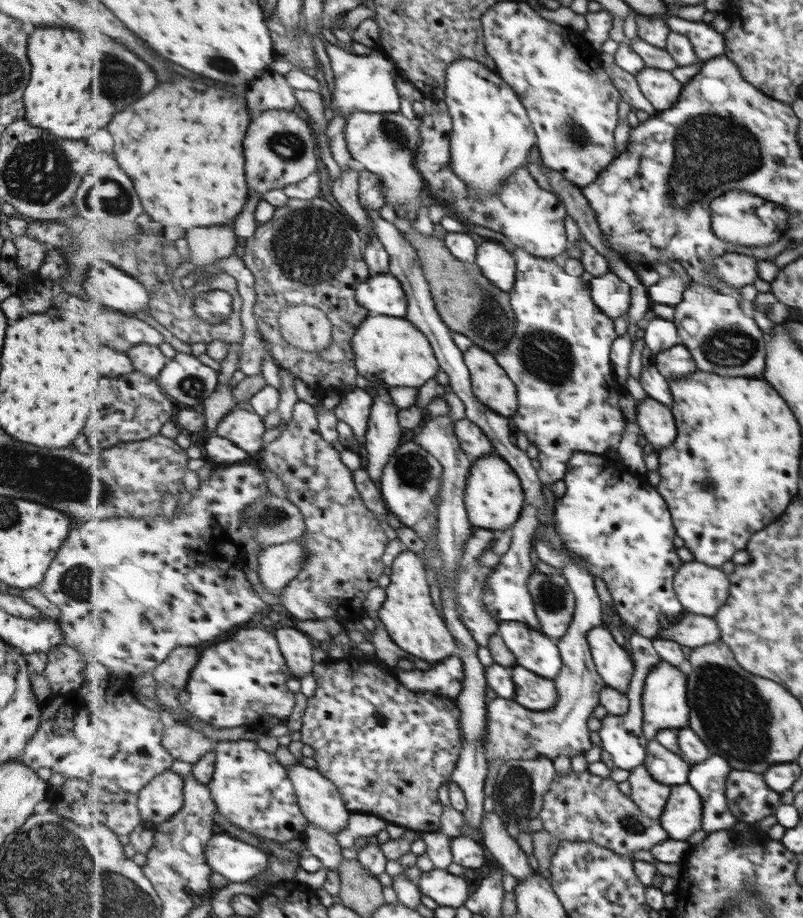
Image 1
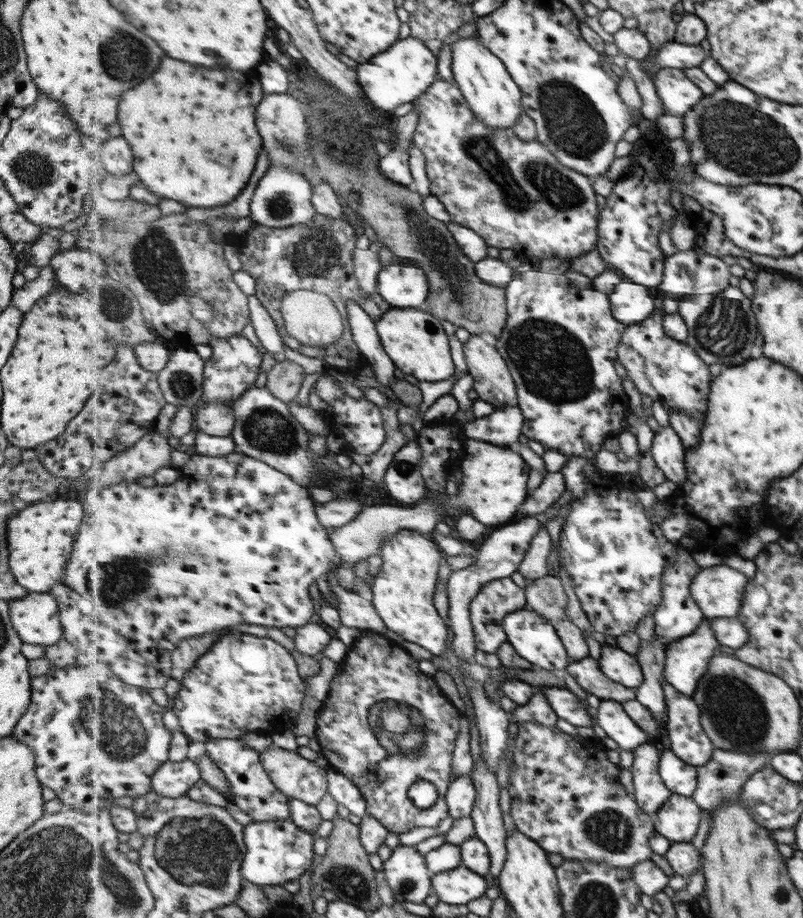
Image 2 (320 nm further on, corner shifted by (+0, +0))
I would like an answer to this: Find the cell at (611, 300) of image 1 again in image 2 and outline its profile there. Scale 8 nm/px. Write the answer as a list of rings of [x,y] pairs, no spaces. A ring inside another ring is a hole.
[[[631,280],[619,283],[609,297],[614,317],[627,326],[647,320],[657,308],[649,287]]]

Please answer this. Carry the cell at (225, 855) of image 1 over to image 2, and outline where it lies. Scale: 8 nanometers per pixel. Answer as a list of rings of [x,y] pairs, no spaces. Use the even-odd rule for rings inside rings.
[[[287,820],[250,822],[245,830],[247,845],[246,859],[243,861],[243,876],[248,882],[259,886],[277,886],[291,880],[299,880],[307,870],[311,870],[316,853],[316,834],[310,833]]]

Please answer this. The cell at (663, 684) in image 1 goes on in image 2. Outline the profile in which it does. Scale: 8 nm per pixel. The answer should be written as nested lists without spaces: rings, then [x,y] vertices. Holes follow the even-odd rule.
[[[706,618],[693,634],[678,638],[673,641],[673,644],[668,646],[665,658],[665,671],[663,671],[665,683],[671,684],[679,692],[693,697],[696,690],[698,690],[699,681],[709,671],[711,659],[719,654],[719,648],[721,648],[721,641],[712,627],[712,619]]]

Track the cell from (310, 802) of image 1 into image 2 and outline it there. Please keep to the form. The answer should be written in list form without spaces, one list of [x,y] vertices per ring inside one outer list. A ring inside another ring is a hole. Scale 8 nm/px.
[[[273,744],[260,755],[271,781],[291,799],[316,805],[328,793],[327,768],[317,766],[315,761]]]

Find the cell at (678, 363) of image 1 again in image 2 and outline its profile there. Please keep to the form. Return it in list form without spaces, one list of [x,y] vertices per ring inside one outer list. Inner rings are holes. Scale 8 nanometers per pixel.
[[[653,314],[639,324],[628,326],[623,333],[618,355],[641,394],[662,403],[667,412],[678,410],[702,422],[706,420],[714,376],[711,376],[709,365],[691,345],[667,334],[661,314]]]

